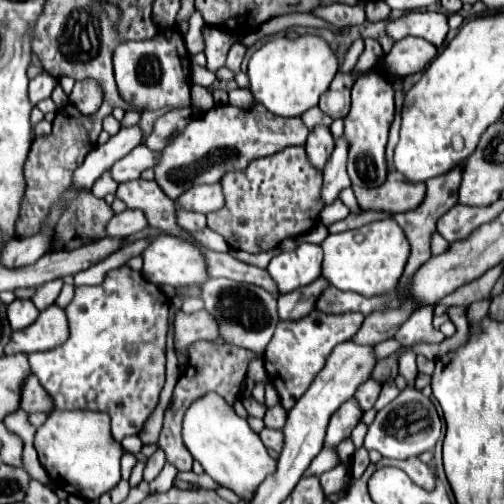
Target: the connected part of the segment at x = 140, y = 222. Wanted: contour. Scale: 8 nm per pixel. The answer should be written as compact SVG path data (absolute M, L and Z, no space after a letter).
M126 209L118 215L114 215L108 225L106 225L106 235L108 237L126 237L126 235L132 235L132 233L138 233L142 229L148 227L148 221L144 219L144 213L142 211L132 211L132 209Z

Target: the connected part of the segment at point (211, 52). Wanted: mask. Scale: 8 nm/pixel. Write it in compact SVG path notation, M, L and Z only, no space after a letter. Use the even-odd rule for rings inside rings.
M206 27L204 29L204 43L208 45L208 69L216 71L224 65L230 47L236 43L236 35L222 29L222 27Z

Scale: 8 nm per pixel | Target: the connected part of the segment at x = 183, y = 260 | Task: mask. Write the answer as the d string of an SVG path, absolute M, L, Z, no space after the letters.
M148 235L148 247L142 251L144 267L142 267L142 277L158 287L162 285L172 285L172 287L186 287L186 285L202 285L208 275L204 267L204 257L196 247L190 243L182 243L182 239L172 239L170 235Z

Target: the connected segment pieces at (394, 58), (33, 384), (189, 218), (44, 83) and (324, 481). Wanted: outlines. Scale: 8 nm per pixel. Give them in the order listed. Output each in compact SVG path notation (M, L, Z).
M404 37L396 41L390 53L384 57L384 65L390 73L406 77L422 71L438 55L436 45L420 37Z
M28 375L26 381L22 383L20 407L28 413L34 413L34 411L50 413L52 411L52 399L48 397L46 391L42 391L42 387L34 375Z
M178 211L176 215L178 215L178 219L180 219L180 225L182 225L186 231L202 231L202 229L206 229L206 215L188 213L188 211Z
M42 71L40 75L36 75L30 81L30 101L32 101L32 105L36 105L38 101L50 97L50 93L54 91L56 85L58 85L58 81L52 75L48 75L46 71Z
M342 463L320 475L320 485L322 485L326 497L334 495L334 493L340 493L340 489L346 483L350 483L350 469L346 465L342 465Z

